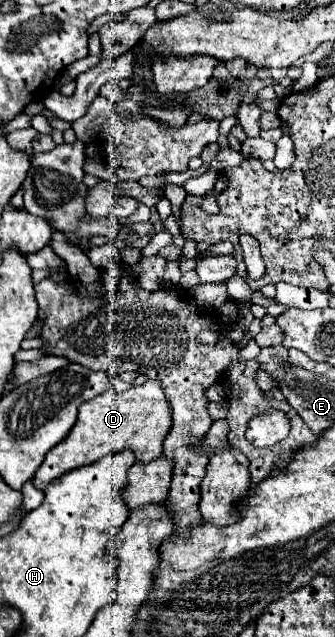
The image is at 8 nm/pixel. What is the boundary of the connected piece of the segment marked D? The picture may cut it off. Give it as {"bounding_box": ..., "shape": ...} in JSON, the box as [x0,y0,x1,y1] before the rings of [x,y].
{"bounding_box":[33,379,171,491],"shape":[[[147,379],[143,385],[135,385],[129,391],[117,393],[113,389],[97,395],[87,401],[79,409],[79,417],[69,437],[57,445],[57,449],[49,451],[41,467],[33,477],[33,485],[39,491],[45,491],[49,483],[59,479],[61,475],[79,469],[83,465],[91,465],[111,453],[131,449],[135,453],[135,463],[149,463],[161,455],[161,445],[165,441],[165,433],[171,429],[171,405],[163,393],[159,381]]]}

